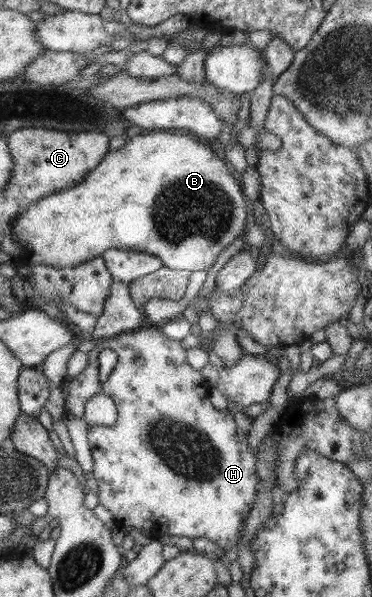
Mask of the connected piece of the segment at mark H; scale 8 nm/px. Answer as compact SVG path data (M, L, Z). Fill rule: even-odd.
M144 326L138 330L132 330L128 333L118 334L112 337L106 337L98 340L96 346L87 352L88 364L86 368L77 376L64 378L61 387L69 388L68 398L66 400L66 409L79 419L83 418L85 414L85 405L90 398L96 394L105 394L110 396L116 404L118 421L115 426L90 425L88 426L88 441L90 445L90 452L94 458L94 467L92 474L98 483L98 498L99 504L102 504L114 516L116 526L127 529L140 529L145 532L162 531L163 535L172 534L179 537L188 537L197 539L198 537L210 539L213 543L217 543L220 548L225 550L237 550L236 543L241 539L244 533L244 523L246 518L256 502L256 492L260 486L260 477L256 475L257 469L257 452L248 447L249 432L241 430L236 425L233 415L228 411L216 410L211 404L208 391L210 384L200 374L199 370L194 369L188 360L186 360L186 349L182 346L180 340L172 340L164 334L163 330L158 330L156 326ZM102 350L114 350L116 352L116 366L114 370L101 379L98 368L98 354Z

